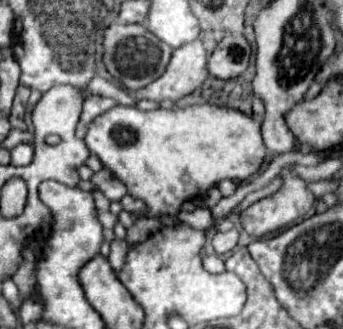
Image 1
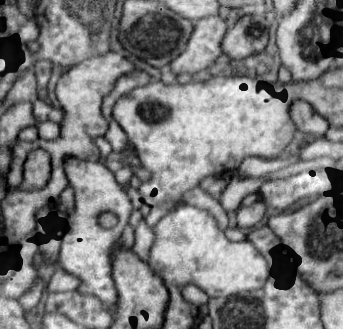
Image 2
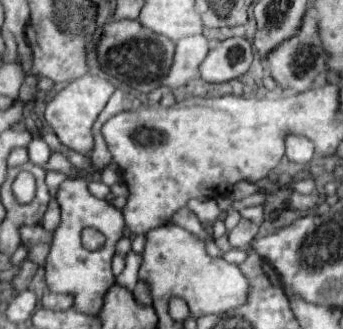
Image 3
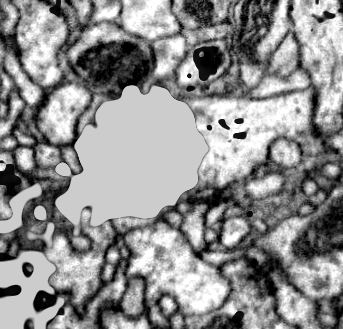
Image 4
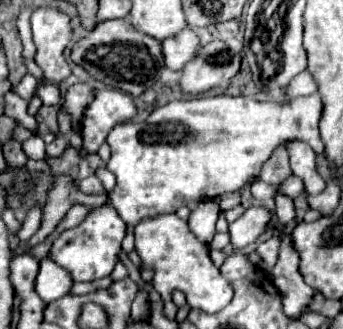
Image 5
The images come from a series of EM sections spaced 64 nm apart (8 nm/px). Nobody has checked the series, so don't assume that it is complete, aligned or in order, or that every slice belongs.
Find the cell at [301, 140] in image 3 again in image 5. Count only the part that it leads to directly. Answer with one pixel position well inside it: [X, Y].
[301, 156]

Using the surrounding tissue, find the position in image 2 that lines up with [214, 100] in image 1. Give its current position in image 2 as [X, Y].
[238, 75]

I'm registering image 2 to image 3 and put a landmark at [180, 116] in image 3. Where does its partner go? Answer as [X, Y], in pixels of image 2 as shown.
[192, 95]

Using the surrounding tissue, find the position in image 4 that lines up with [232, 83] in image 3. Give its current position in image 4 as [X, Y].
[217, 83]

